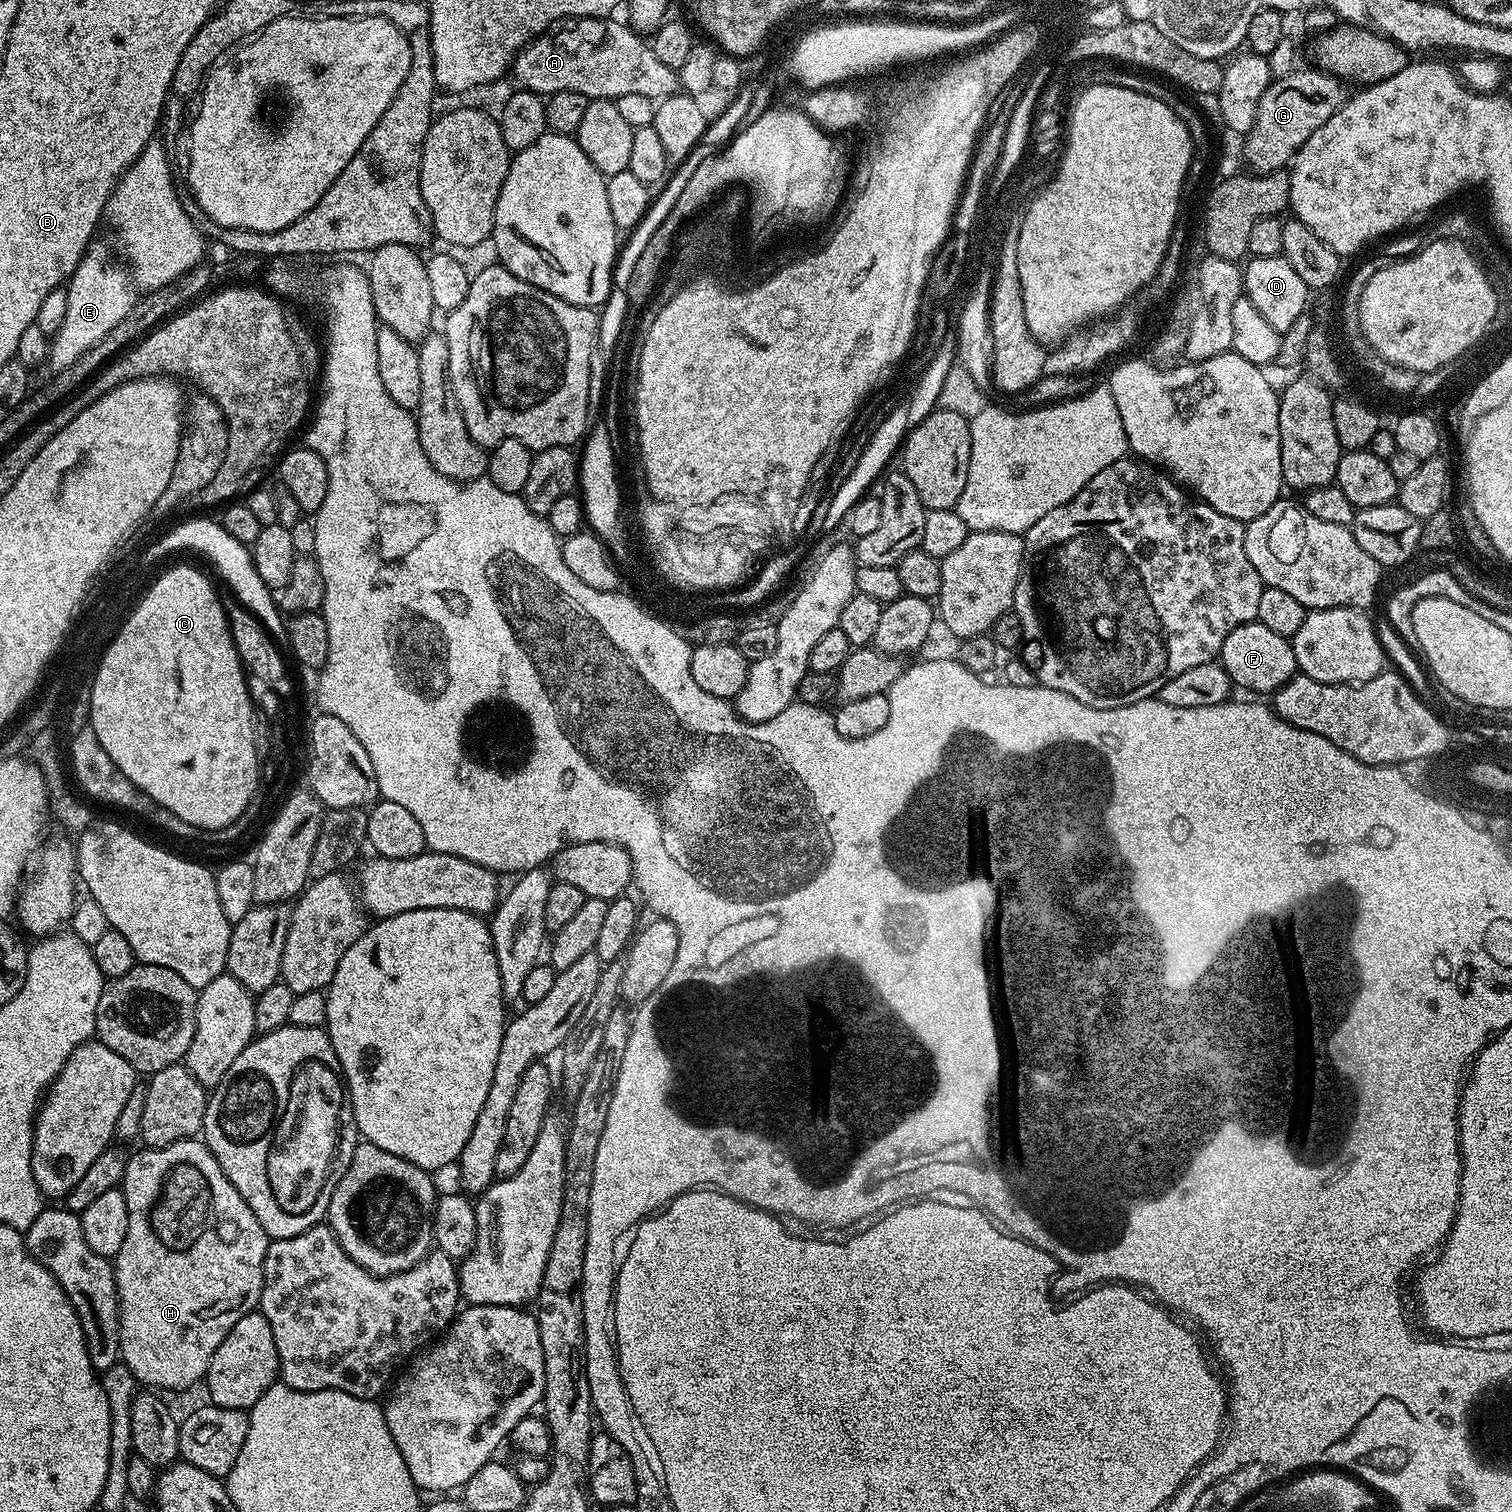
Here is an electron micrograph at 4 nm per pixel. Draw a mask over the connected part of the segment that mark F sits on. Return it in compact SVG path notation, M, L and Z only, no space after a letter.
M1258 622L1243 624L1226 634L1218 663L1224 667L1226 674L1230 674L1237 689L1245 688L1248 692L1274 694L1298 672L1291 639L1282 634L1274 634L1274 630Z

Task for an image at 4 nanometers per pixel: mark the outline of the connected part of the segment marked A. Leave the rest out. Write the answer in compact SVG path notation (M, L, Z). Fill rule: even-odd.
M597 16L597 17L573 17L571 20L565 20L563 21L553 32L548 32L545 33L544 35L540 36L536 40L532 40L531 43L527 45L522 51L516 55L515 62L512 67L512 74L513 77L516 76L517 80L521 83L519 84L525 91L529 92L535 92L536 95L539 96L549 96L554 93L560 93L562 90L574 90L575 93L580 93L583 96L587 97L588 99L596 99L596 100L617 100L619 96L622 94L642 94L642 98L650 98L653 100L653 102L659 102L662 100L665 100L667 96L674 96L677 95L681 91L681 86L680 86L680 78L677 72L677 69L671 68L670 66L666 66L666 62L661 62L658 58L658 54L654 54L654 50L652 49L651 43L646 42L645 37L641 35L641 33L637 32L635 28L629 26L623 19L620 20L612 20L616 18L609 18L608 16Z

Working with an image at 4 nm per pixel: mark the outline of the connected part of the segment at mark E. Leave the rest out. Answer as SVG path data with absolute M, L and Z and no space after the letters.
M89 243L80 265L72 271L66 284L66 318L62 320L62 326L58 326L48 345L46 364L53 373L66 370L91 347L98 346L106 338L106 334L130 314L138 299L129 269L119 259L116 261L112 257L112 252L106 245L96 243Z

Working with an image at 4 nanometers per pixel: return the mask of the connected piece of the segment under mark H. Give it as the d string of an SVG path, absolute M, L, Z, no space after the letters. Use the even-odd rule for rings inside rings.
M189 1138L179 1140L173 1144L167 1144L164 1148L141 1147L141 1152L131 1153L128 1156L128 1165L124 1171L122 1181L122 1191L126 1198L126 1210L128 1211L128 1225L126 1226L126 1242L122 1242L122 1250L118 1250L118 1254L114 1258L114 1267L116 1269L116 1293L120 1299L120 1358L123 1367L128 1367L132 1371L132 1376L136 1380L141 1380L141 1385L147 1386L152 1390L164 1390L160 1388L192 1388L196 1383L203 1381L208 1374L208 1363L210 1358L214 1358L214 1350L218 1350L218 1346L222 1346L222 1338L226 1338L226 1334L230 1334L230 1330L234 1326L234 1322L238 1322L238 1318L242 1318L246 1314L257 1311L260 1295L262 1294L262 1286L264 1285L264 1259L266 1258L266 1250L268 1249L270 1238L266 1234L266 1230L262 1230L262 1226L258 1222L258 1218L254 1218L254 1210L250 1210L250 1206L246 1206L246 1198L242 1198L242 1194L238 1194L238 1190L234 1190L234 1182L230 1182L230 1178L226 1178L226 1174L222 1170L222 1166L218 1166L218 1162L214 1158L214 1154L210 1154L210 1150L204 1145L203 1139ZM252 1290L252 1298L246 1298L248 1302L252 1300L256 1304L244 1304L244 1294Z

